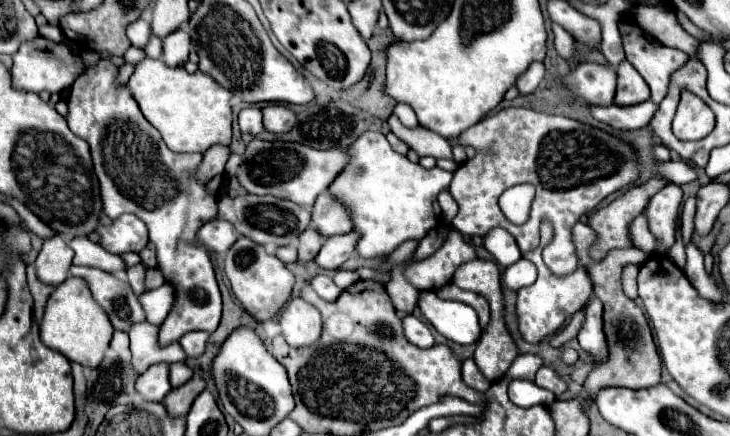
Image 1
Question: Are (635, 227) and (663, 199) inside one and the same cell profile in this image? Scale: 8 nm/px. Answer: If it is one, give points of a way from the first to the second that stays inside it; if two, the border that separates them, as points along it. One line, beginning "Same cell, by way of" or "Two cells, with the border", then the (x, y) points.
Two cells, with the border (646, 210), (646, 216), (648, 219), (649, 227), (651, 228), (652, 234), (654, 234), (654, 236), (657, 238), (658, 247), (655, 253)

